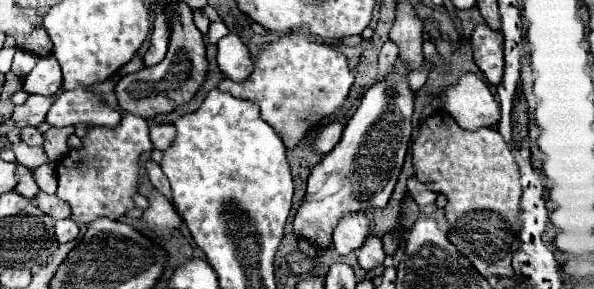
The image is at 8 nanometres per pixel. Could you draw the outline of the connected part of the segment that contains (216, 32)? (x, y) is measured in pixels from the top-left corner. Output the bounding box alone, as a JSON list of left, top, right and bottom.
[208,21,228,43]

